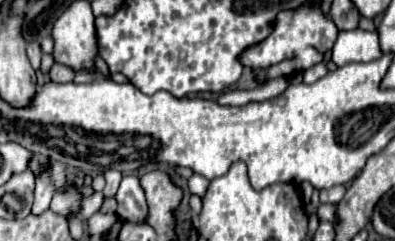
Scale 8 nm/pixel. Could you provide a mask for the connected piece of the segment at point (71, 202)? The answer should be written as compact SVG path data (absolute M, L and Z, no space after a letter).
M66 183L56 189L50 203L50 210L62 217L74 217L80 211L80 201L82 201L80 189L74 183Z

